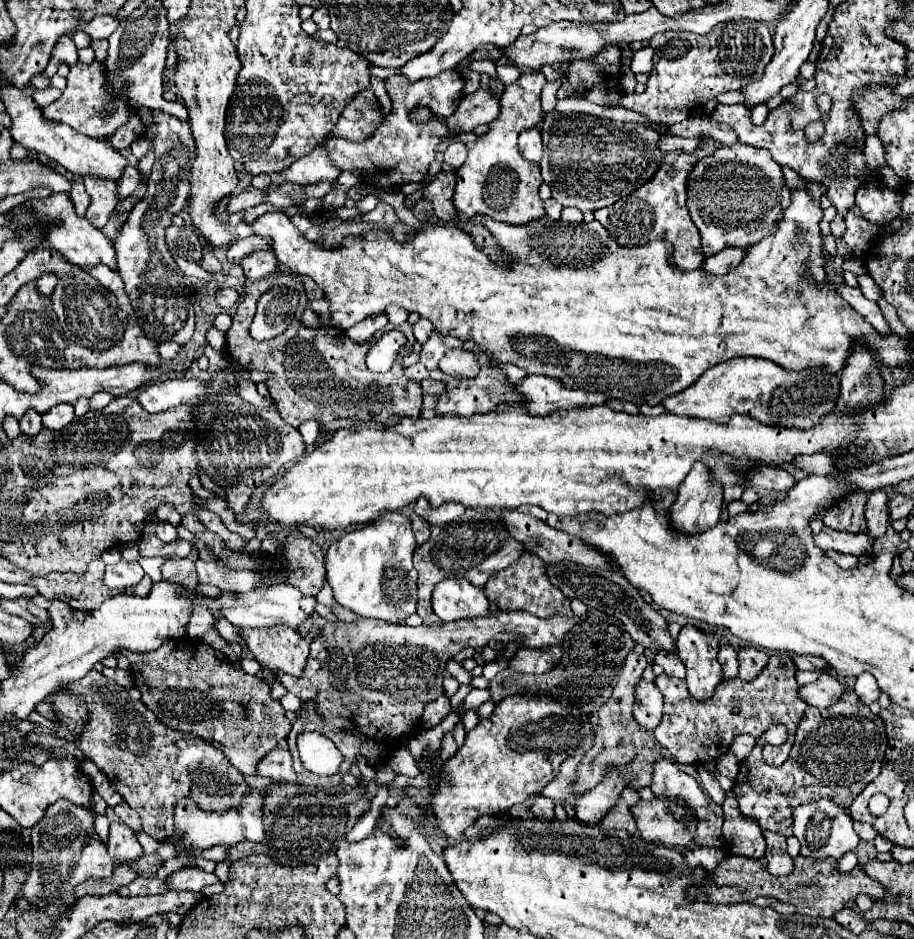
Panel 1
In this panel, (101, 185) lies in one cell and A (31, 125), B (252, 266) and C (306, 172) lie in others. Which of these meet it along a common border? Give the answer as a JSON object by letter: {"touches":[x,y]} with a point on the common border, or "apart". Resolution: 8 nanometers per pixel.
{"A":{"touches":[98,177]},"B":"apart","C":"apart"}

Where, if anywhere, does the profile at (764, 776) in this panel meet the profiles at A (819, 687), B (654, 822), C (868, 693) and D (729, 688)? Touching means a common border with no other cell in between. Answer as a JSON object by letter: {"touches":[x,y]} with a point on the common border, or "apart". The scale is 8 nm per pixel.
{"A":{"touches":[831,704]},"B":"apart","C":{"touches":[859,698]},"D":{"touches":[790,749]}}

